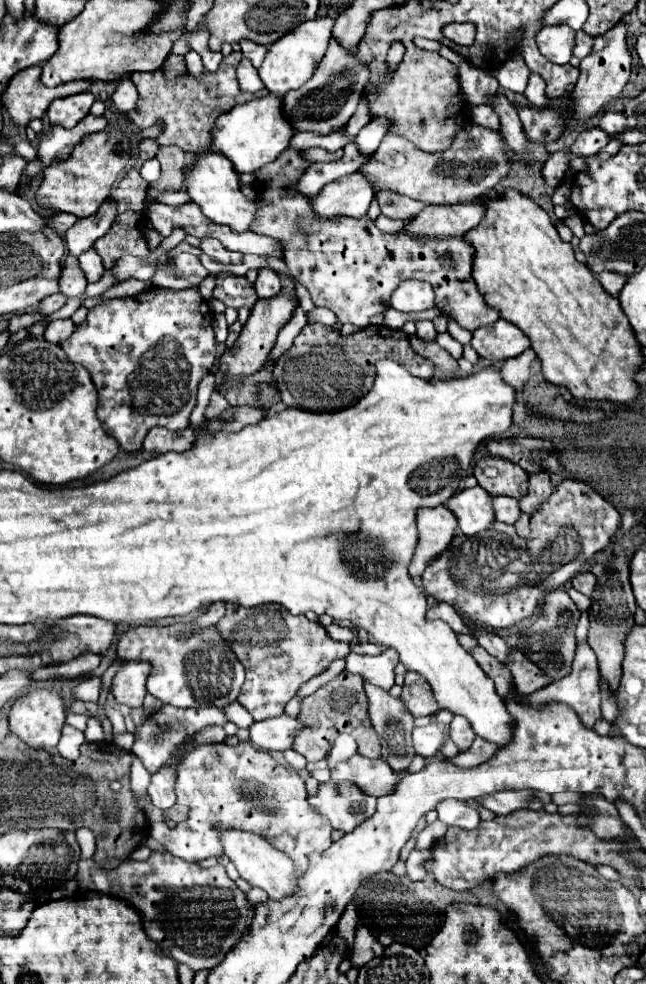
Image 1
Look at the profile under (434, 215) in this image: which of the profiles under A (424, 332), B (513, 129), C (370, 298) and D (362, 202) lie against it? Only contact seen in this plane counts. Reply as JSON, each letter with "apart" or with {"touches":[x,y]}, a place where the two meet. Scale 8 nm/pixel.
{"A":"apart","B":"apart","C":{"touches":[431,236]},"D":"apart"}

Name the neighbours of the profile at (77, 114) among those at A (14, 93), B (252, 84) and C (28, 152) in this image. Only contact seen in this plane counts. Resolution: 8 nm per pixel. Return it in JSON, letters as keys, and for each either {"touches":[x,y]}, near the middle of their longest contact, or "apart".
{"A":{"touches":[64,97]},"B":"apart","C":"apart"}

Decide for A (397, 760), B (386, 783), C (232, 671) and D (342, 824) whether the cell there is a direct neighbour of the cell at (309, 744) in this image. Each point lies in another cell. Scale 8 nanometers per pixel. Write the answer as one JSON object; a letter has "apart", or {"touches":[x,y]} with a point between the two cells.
{"A":{"touches":[371,721]},"B":{"touches":[368,756]},"C":"apart","D":"apart"}

